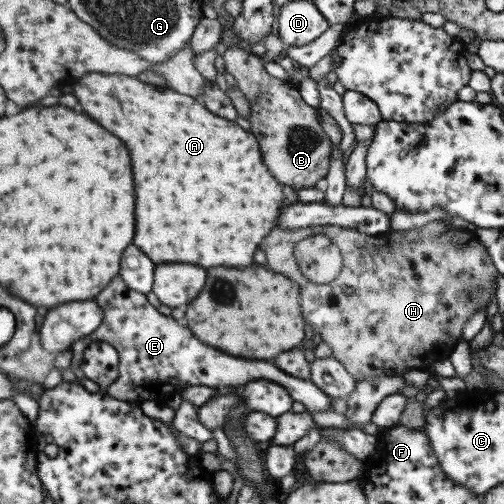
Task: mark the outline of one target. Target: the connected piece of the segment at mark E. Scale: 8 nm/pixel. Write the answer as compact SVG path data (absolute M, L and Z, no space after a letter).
M118 276L116 280L112 280L112 284L108 284L108 288L104 288L96 296L96 302L104 312L104 319L92 334L83 336L72 346L73 358L69 367L77 376L77 383L90 393L100 393L102 389L96 382L87 378L80 365L86 347L91 342L102 340L118 351L118 376L114 383L104 390L106 395L114 399L133 404L151 400L166 402L170 396L182 394L186 387L203 385L214 389L233 389L240 384L266 376L268 380L282 384L282 388L294 396L296 402L304 404L311 413L333 410L332 397L315 386L311 380L296 379L280 372L272 360L268 360L268 364L260 360L242 360L226 356L224 352L206 346L194 336L190 327L160 314L148 303L146 295L126 288L124 280Z

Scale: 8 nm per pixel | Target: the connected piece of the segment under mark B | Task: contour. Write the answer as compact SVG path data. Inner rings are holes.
M228 49L223 53L225 69L238 83L238 88L244 93L250 104L249 121L251 133L258 139L262 160L276 180L284 186L291 186L295 191L312 188L320 178L324 178L329 171L332 144L326 131L319 121L318 110L304 102L298 88L287 81L274 78L268 74L263 57L246 50Z

